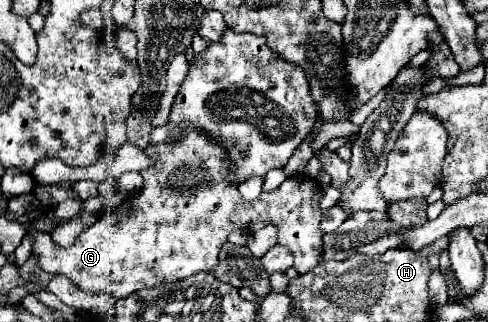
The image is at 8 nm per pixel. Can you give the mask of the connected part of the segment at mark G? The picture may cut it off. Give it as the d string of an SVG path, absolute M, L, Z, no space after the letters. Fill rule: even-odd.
M194 128L186 130L182 140L162 142L146 148L146 154L152 156L156 164L142 170L142 178L144 178L142 190L126 198L114 212L98 218L98 222L88 230L84 230L72 246L62 248L50 238L50 234L46 232L36 234L34 252L40 254L42 270L50 274L68 276L86 294L106 292L116 298L126 298L132 292L142 288L184 280L200 270L208 272L218 260L218 248L226 242L232 230L242 228L246 232L256 232L266 226L278 228L278 244L292 252L294 270L298 274L306 274L322 262L322 230L320 230L322 188L314 178L306 174L286 178L278 190L270 194L260 194L254 202L246 202L240 196L238 188L228 186L228 182L222 176L222 170L228 166L228 158L222 146L194 132Z

